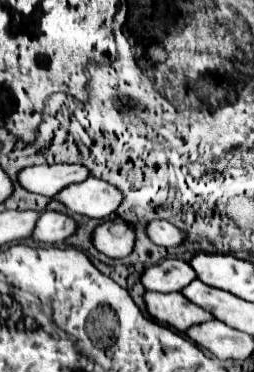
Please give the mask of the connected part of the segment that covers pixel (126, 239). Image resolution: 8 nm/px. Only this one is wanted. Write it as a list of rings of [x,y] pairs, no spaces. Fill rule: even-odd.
[[[121,218],[109,220],[93,232],[93,244],[109,258],[125,258],[135,248],[135,228]]]

